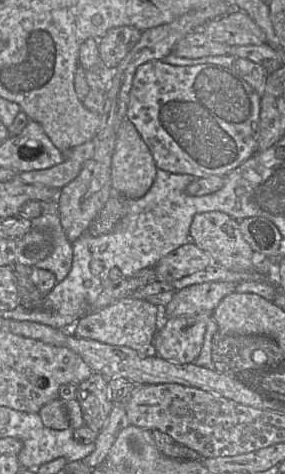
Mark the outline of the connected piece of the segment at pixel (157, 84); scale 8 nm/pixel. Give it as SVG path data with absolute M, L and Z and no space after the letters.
M152 60L140 65L136 70L129 92L127 119L133 123L142 140L147 145L158 169L174 174L189 174L195 178L203 178L210 175L225 177L257 152L257 127L261 109L260 104L261 96L231 67L222 67L214 64L174 66L163 63L161 60Z

